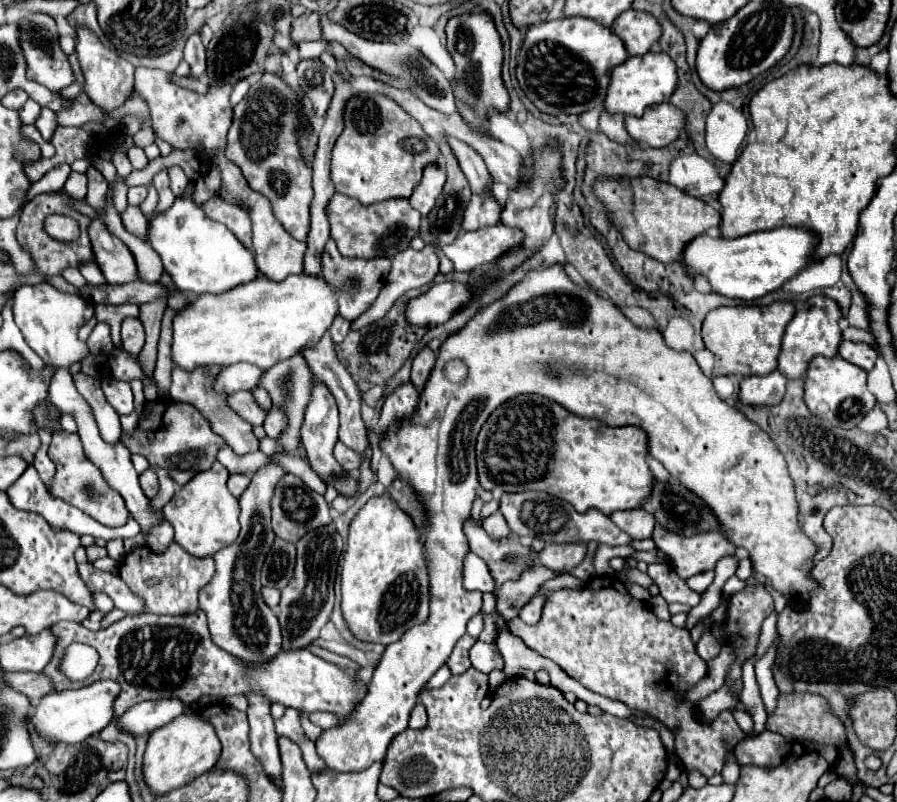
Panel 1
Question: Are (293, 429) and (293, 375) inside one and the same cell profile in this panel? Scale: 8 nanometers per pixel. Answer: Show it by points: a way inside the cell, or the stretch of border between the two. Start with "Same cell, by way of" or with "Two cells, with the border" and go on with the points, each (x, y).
Same cell, by way of (298, 402)

